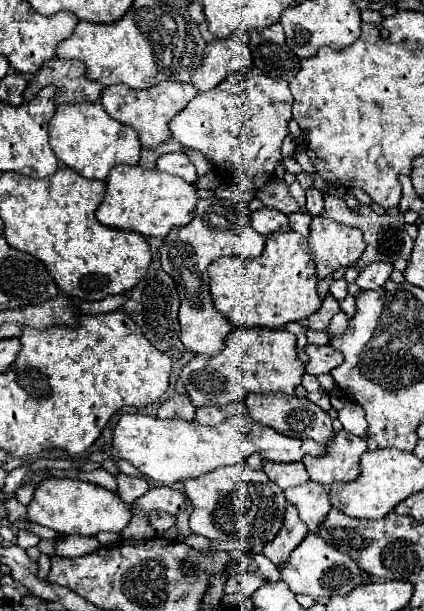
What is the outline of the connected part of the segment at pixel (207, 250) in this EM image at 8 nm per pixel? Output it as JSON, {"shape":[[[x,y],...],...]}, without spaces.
{"shape":[[[199,200],[193,220],[185,228],[173,228],[161,244],[161,268],[175,280],[181,306],[181,342],[195,354],[215,354],[223,348],[225,336],[231,330],[231,322],[217,312],[209,292],[209,280],[205,276],[207,266],[221,256],[257,258],[263,252],[265,238],[251,228],[249,208],[237,206],[231,200]]]}

